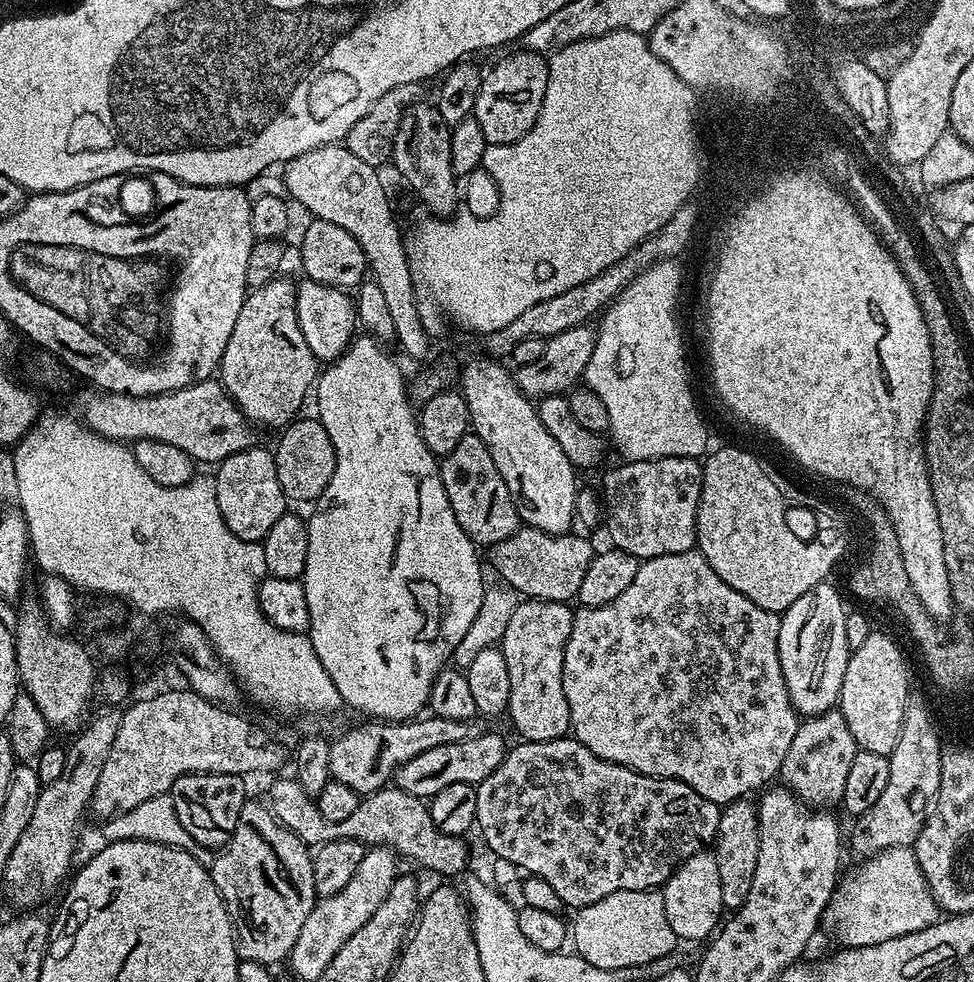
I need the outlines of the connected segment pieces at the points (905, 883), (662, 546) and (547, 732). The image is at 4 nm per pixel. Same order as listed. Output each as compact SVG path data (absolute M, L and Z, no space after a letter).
M911 847L891 848L880 852L877 856L869 856L857 872L852 872L837 883L832 900L828 904L826 924L841 940L844 948L861 948L874 946L878 942L890 942L890 938L902 938L902 934L914 934L918 930L926 930L936 923L942 910L930 894L930 886L918 866L918 858Z
M695 456L629 460L610 469L604 476L602 520L608 523L611 547L641 562L662 554L693 551L703 473L701 461Z
M524 598L517 603L514 614L510 614L510 622L506 622L506 634L498 645L504 652L512 687L506 716L512 719L521 741L550 742L569 735L570 706L562 686L564 647L570 638L574 615L568 607L565 602Z

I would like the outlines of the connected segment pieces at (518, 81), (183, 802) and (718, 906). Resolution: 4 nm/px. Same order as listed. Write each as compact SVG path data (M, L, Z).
M519 50L513 56L504 56L489 72L483 73L480 93L474 113L482 134L490 144L518 142L522 134L532 129L532 121L542 110L542 98L546 94L548 61L541 53Z
M195 772L178 778L170 795L174 802L174 810L178 810L182 826L186 826L186 834L190 834L194 842L207 848L213 850L223 848L232 836L234 826L238 822L238 814L246 799L244 784L246 780L243 776L217 772Z
M705 850L686 858L663 884L662 895L666 906L666 922L670 922L670 930L674 930L677 941L707 941L717 931L720 912L725 911L722 902L722 877L718 874L715 855Z

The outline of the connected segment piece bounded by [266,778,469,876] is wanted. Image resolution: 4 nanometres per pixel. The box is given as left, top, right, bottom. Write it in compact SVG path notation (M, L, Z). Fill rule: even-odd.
M294 778L274 781L268 788L266 803L276 816L276 821L282 826L286 826L286 830L290 830L298 838L302 838L302 842L309 846L319 846L335 840L357 840L365 846L390 848L401 857L409 856L414 863L421 864L422 867L429 868L430 871L437 872L440 876L456 876L459 872L467 873L469 871L469 869L467 870L468 848L463 844L465 841L459 836L442 834L442 830L438 830L438 826L434 826L434 818L430 818L428 804L421 797L403 792L401 788L385 786L378 789L377 792L367 793L361 799L358 810L354 810L354 814L350 814L350 818L346 818L342 822L330 822L326 818L322 818L315 799L308 796Z

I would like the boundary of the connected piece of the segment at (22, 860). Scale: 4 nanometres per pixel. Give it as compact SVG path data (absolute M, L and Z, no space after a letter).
M104 711L108 712L96 717L73 738L72 745L64 748L66 767L62 769L62 775L55 782L41 787L34 814L2 870L4 888L20 910L32 910L43 905L40 903L50 899L56 887L60 883L63 885L73 871L72 855L76 852L80 823L84 820L84 812L86 816L89 811L94 786L98 786L98 777L102 775L102 766L106 766L106 758L110 758L110 746L114 746L120 725L119 711Z

